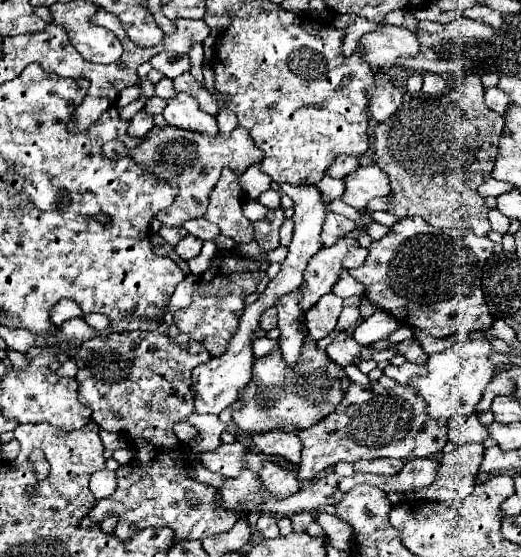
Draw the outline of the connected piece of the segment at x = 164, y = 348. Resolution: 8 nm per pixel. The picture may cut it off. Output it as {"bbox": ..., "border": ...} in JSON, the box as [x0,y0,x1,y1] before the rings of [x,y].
{"bbox":[75,321,239,539],"border":[[[165,321],[155,331],[125,331],[111,333],[107,337],[93,337],[79,347],[75,353],[75,363],[79,367],[75,381],[79,383],[79,399],[93,411],[93,421],[111,433],[123,433],[135,445],[135,459],[129,465],[121,465],[117,469],[117,489],[111,497],[99,499],[91,509],[91,515],[83,519],[85,527],[101,523],[107,515],[117,515],[115,535],[119,539],[129,539],[137,531],[145,527],[171,527],[175,531],[175,539],[205,539],[215,533],[229,531],[239,519],[237,513],[225,511],[215,503],[215,487],[203,485],[187,477],[185,449],[183,443],[173,433],[175,421],[185,421],[193,413],[193,395],[191,395],[191,371],[207,363],[211,359],[209,351],[181,333],[175,325],[167,325]]]}

